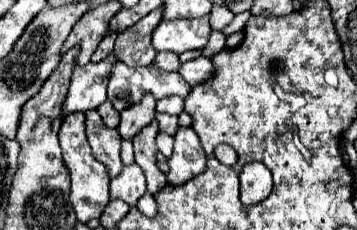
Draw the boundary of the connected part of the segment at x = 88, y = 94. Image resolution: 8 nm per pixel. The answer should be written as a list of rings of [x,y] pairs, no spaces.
[[[109,54],[101,62],[89,62],[73,70],[67,100],[63,104],[63,116],[71,112],[87,112],[97,108],[107,98],[107,80],[111,68],[117,64],[115,54]]]

